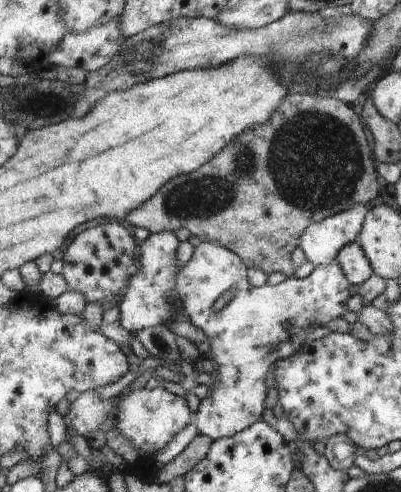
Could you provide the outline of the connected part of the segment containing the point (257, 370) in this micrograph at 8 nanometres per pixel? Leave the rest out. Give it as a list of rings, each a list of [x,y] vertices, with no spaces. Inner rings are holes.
[[[212,243],[197,244],[193,255],[183,267],[179,267],[178,276],[175,276],[175,291],[179,294],[179,303],[182,308],[182,317],[191,325],[200,328],[211,346],[209,358],[215,362],[217,368],[211,373],[219,380],[209,385],[210,394],[200,400],[199,407],[193,420],[194,428],[212,441],[231,437],[242,432],[251,424],[259,421],[264,412],[263,404],[268,389],[264,378],[270,365],[277,360],[287,359],[306,341],[305,336],[315,327],[325,324],[333,318],[341,318],[347,311],[344,306],[349,298],[349,284],[343,277],[341,268],[335,258],[327,265],[318,265],[306,278],[287,278],[276,286],[263,285],[259,288],[251,287],[246,281],[246,267],[225,248]],[[233,290],[233,298],[218,312],[211,309],[213,302],[225,291]],[[308,322],[313,322],[309,328]]]

